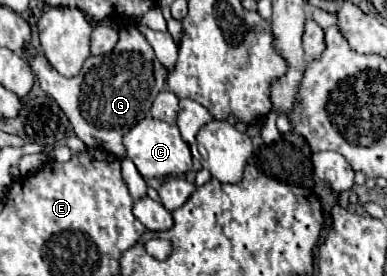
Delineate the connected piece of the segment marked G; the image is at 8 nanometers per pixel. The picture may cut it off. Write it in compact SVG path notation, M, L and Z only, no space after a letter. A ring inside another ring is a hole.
M123 27L119 31L119 43L115 45L115 53L111 51L111 55L107 53L99 57L89 57L83 63L81 73L71 79L59 75L49 65L49 61L39 51L35 51L31 43L25 45L23 57L27 59L41 89L59 103L59 107L71 121L75 135L87 147L103 147L119 159L127 157L121 141L123 135L149 115L151 103L157 93L163 91L167 77L163 65L155 59L151 45L135 27Z

